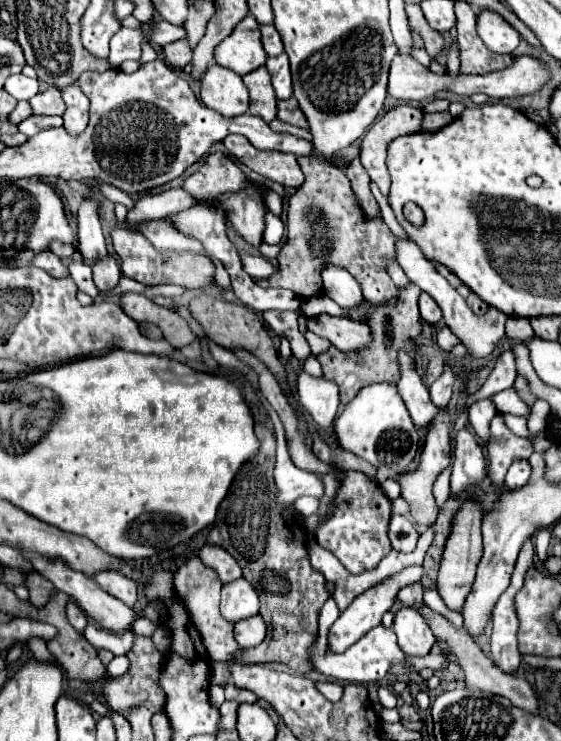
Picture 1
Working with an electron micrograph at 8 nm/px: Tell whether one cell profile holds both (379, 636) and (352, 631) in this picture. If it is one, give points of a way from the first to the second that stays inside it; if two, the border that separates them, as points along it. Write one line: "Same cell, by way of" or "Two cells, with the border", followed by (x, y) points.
Two cells, with the border (341, 612), (328, 633), (328, 645), (337, 654), (346, 651), (348, 647), (357, 643), (366, 635), (368, 631), (382, 624)

